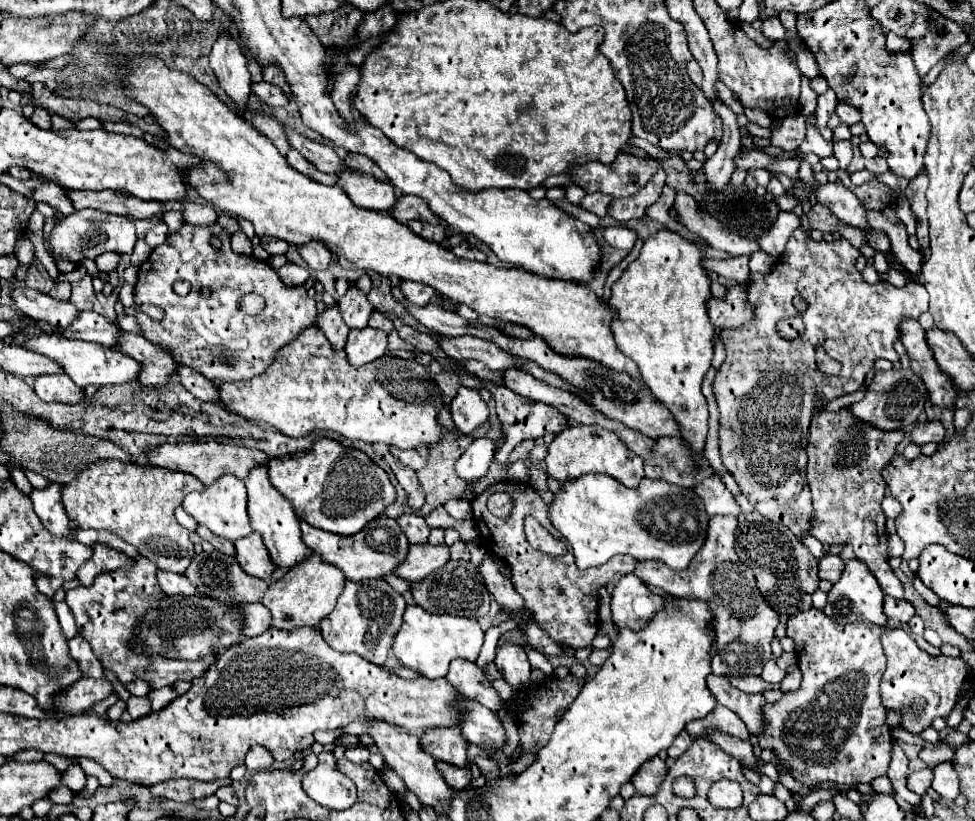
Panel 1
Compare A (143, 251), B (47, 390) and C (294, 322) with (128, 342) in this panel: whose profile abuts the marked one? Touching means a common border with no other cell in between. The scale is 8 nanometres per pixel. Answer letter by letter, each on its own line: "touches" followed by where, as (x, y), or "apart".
A: apart
B: apart
C: touches (162, 347)

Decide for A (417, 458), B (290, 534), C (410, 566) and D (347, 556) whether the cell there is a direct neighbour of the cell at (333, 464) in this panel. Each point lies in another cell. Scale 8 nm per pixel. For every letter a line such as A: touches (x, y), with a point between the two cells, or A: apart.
A: apart
B: touches (282, 494)
C: apart
D: touches (339, 533)

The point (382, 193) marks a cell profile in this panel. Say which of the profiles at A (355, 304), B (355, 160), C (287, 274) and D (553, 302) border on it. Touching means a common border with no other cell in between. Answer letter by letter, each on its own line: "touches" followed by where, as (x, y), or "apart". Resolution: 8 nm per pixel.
A: apart
B: touches (366, 173)
C: apart
D: touches (359, 205)

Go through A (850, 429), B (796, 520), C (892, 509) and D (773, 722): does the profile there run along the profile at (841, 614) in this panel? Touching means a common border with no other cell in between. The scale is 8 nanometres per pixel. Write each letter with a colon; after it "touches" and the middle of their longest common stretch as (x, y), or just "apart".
A: touches (872, 574)
B: apart
C: apart
D: touches (851, 622)

